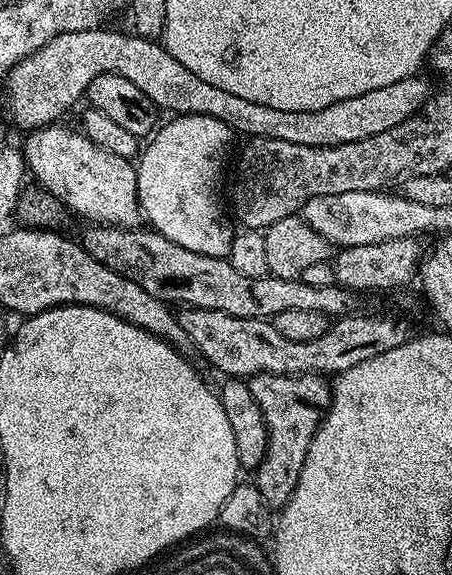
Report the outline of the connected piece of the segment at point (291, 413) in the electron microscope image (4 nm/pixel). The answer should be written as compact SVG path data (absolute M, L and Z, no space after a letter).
M253 374L247 382L253 400L263 413L267 425L267 454L259 469L254 471L253 484L267 505L282 508L295 491L309 444L319 430L324 413L331 404L332 387L324 375L313 374Z

